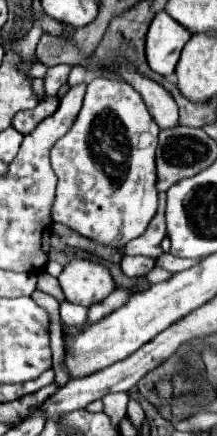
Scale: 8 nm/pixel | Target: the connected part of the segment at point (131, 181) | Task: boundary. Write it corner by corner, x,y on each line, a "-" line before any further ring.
93,78
87,86
83,108
71,126
51,148
51,166
57,174
57,192
51,206
53,222
65,224
73,232
95,240
97,244
119,248
141,236
151,218
157,212
157,170
155,170
155,148
157,148
159,126
151,118
143,98
123,80

